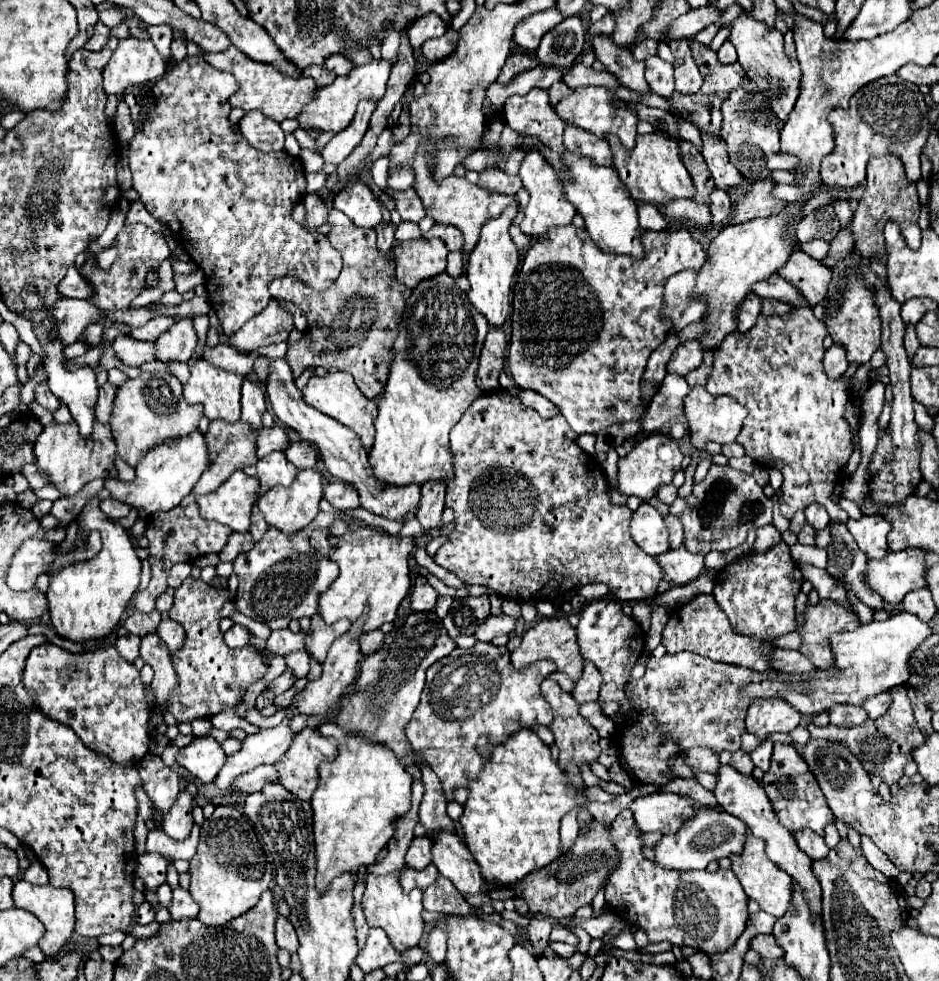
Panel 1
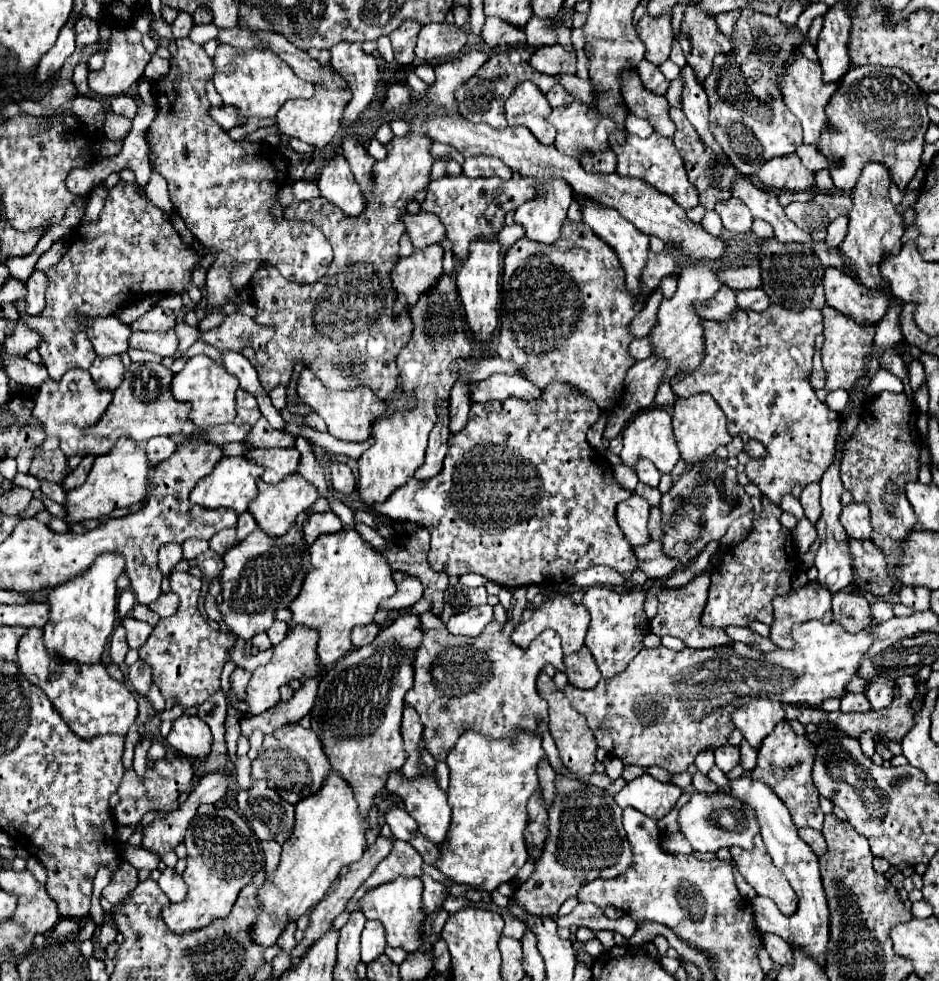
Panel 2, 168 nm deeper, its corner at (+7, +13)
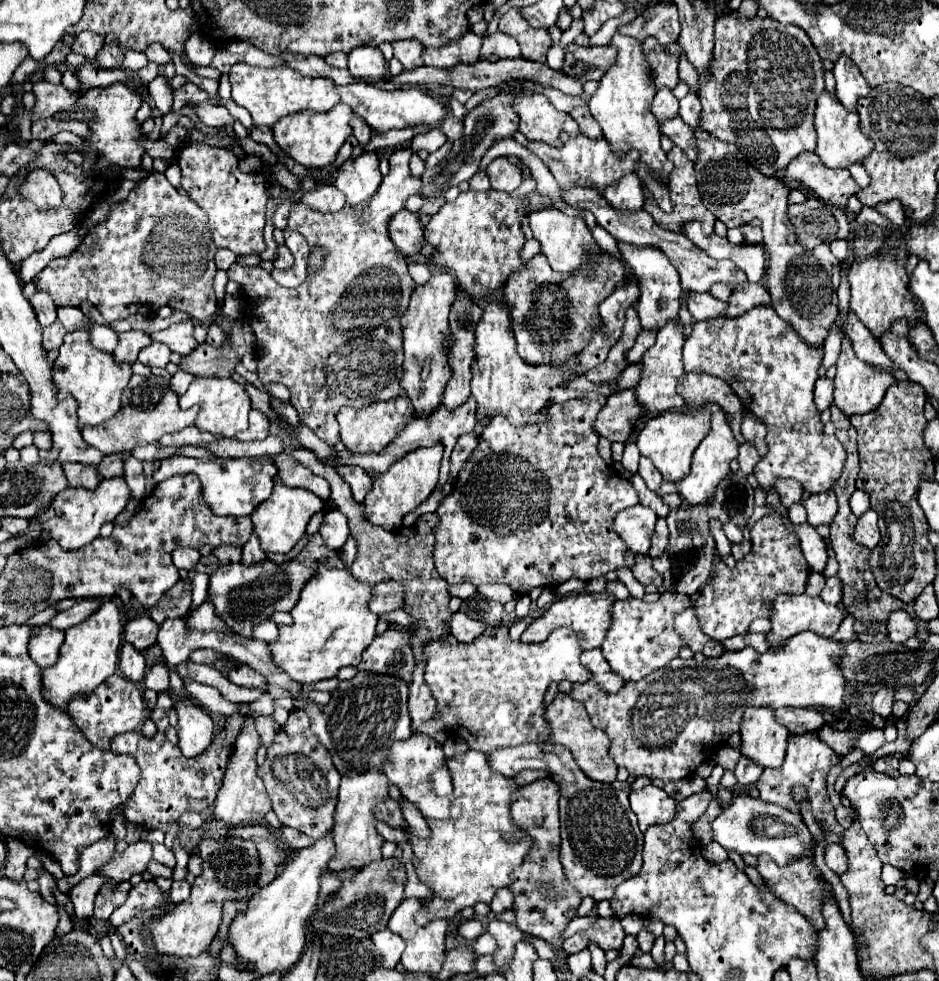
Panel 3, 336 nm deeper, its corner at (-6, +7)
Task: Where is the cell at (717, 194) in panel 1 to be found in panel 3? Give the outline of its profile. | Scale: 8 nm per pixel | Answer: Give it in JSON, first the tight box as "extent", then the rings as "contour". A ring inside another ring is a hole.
{"extent":[740,222,763,244],"contour":[[[746,222],[740,228],[742,228],[742,234],[744,234],[748,244],[760,244],[762,242],[763,232],[760,227],[752,226],[750,222]]]}

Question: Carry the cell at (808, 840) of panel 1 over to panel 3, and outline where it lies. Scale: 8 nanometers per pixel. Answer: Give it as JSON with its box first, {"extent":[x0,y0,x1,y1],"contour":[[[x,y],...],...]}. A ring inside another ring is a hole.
{"extent":[824,844,848,874],"contour":[[[828,844],[826,852],[824,852],[824,858],[826,858],[826,866],[830,870],[834,870],[836,874],[846,872],[846,868],[848,868],[846,852],[844,852],[844,848],[840,844]]]}

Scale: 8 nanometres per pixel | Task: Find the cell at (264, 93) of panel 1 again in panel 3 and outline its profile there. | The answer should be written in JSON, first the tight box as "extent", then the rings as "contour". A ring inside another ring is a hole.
{"extent":[230,62,340,126],"contour":[[[238,62],[230,70],[230,84],[232,84],[232,100],[238,106],[244,106],[256,126],[274,126],[280,118],[300,112],[300,110],[314,110],[314,112],[328,112],[332,106],[340,102],[340,96],[334,90],[334,82],[330,78],[310,78],[302,76],[300,72],[288,66],[276,68],[256,68],[244,62]]]}

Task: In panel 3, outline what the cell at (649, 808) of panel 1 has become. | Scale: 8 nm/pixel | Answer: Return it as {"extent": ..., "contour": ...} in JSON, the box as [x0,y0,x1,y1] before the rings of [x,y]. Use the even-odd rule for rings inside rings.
{"extent":[630,786,676,832],"contour":[[[644,786],[642,790],[630,792],[630,804],[632,804],[634,814],[638,816],[638,826],[642,832],[650,824],[668,824],[672,820],[672,816],[676,814],[676,802],[662,788],[656,788],[656,786]]]}

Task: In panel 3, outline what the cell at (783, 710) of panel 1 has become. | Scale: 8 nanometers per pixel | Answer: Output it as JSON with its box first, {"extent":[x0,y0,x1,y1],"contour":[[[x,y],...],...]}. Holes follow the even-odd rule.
{"extent":[740,708,788,768],"contour":[[[748,708],[740,722],[742,756],[762,768],[778,768],[784,762],[788,728],[780,724],[772,708]]]}

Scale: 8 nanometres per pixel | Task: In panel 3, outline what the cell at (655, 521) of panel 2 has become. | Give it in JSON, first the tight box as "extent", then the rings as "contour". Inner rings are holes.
{"extent":[650,518,668,558],"contour":[[[658,518],[658,524],[656,524],[656,530],[654,530],[654,536],[652,536],[652,546],[650,546],[650,556],[656,558],[664,552],[664,546],[668,546],[668,526],[666,526],[666,520],[664,518]]]}

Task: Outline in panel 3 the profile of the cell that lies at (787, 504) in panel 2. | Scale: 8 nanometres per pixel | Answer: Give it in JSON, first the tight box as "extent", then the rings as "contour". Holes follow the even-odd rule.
{"extent":[776,480,802,508],"contour":[[[778,480],[776,482],[776,492],[780,494],[780,502],[784,508],[790,508],[792,504],[802,502],[802,488],[796,484],[796,480]]]}

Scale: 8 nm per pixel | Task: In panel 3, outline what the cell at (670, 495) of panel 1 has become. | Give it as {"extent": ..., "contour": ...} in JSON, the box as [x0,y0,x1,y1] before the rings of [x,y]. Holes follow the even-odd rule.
{"extent":[638,458,664,490],"contour":[[[640,458],[640,468],[638,468],[638,474],[644,478],[644,482],[646,482],[646,486],[650,488],[650,490],[658,490],[660,486],[662,486],[662,482],[664,482],[664,478],[660,476],[660,472],[658,472],[658,468],[652,464],[652,460],[648,460],[648,458]]]}

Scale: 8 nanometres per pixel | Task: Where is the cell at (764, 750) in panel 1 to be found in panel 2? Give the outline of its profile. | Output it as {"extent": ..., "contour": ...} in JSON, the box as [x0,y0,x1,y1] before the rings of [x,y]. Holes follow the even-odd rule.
{"extent":[739,740,757,772],"contour":[[[745,740],[741,742],[739,750],[741,750],[739,766],[741,766],[745,772],[751,772],[751,770],[755,768],[755,762],[757,762],[757,750],[755,750],[755,748],[751,748],[751,746],[747,746],[747,742],[745,742]]]}

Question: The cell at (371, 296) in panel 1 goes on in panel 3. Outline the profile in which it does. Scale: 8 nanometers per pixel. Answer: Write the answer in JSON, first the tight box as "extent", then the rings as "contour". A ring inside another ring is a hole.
{"extent":[228,150,422,446],"contour":[[[396,150],[390,156],[390,172],[384,176],[376,196],[360,208],[344,206],[336,214],[320,214],[308,206],[294,204],[288,218],[288,228],[300,232],[310,246],[324,246],[328,250],[328,264],[320,274],[308,276],[298,288],[284,288],[272,280],[272,276],[260,266],[232,264],[228,270],[230,280],[238,282],[246,298],[246,310],[242,314],[256,334],[256,360],[258,378],[262,384],[278,382],[290,390],[290,404],[296,408],[302,424],[312,428],[326,444],[334,446],[338,436],[336,412],[342,406],[364,408],[374,402],[388,402],[404,394],[400,388],[402,368],[402,328],[400,316],[408,308],[414,282],[406,268],[406,256],[390,240],[390,218],[404,208],[410,196],[422,194],[422,176],[410,172],[410,152]]]}

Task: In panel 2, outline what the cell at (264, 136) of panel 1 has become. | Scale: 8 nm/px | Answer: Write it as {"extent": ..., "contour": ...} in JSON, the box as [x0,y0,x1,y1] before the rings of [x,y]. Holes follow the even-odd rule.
{"extent":[209,106,239,130],"contour":[[[211,106],[211,108],[209,108],[209,116],[211,116],[223,130],[231,130],[233,126],[237,126],[239,112],[235,112],[233,106]]]}

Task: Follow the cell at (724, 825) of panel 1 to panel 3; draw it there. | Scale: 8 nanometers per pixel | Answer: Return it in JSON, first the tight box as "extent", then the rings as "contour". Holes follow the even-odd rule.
{"extent":[712,794,812,864],"contour":[[[748,794],[738,796],[732,800],[732,804],[724,806],[720,816],[716,816],[712,822],[712,834],[714,842],[718,842],[722,848],[738,852],[738,854],[768,854],[776,860],[776,864],[784,864],[794,856],[804,856],[806,848],[812,848],[812,836],[802,822],[802,816],[792,814],[790,810],[784,810],[780,806],[754,800]]]}

